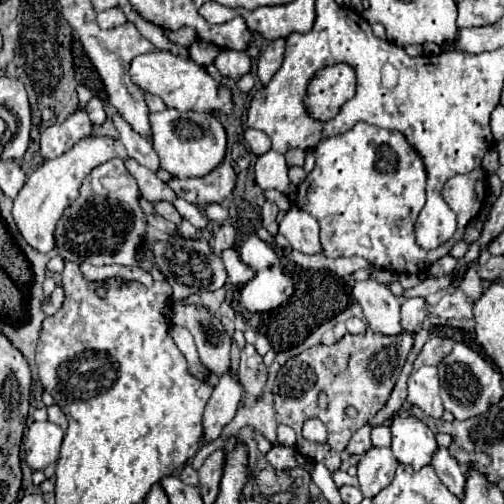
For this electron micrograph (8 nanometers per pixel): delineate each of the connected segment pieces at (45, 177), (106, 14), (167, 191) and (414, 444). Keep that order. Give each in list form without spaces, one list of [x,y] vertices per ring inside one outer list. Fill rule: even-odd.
[[[89,136],[87,140],[79,140],[71,150],[67,150],[63,156],[57,156],[53,160],[43,162],[25,182],[19,196],[15,198],[13,206],[13,218],[15,224],[23,236],[23,240],[35,248],[37,252],[51,252],[55,246],[53,230],[55,222],[61,218],[63,210],[79,196],[79,186],[83,178],[97,168],[99,164],[105,164],[107,160],[115,158],[115,140],[111,136]]]
[[[111,8],[111,10],[103,10],[97,14],[97,24],[101,28],[115,28],[127,22],[127,16],[119,10],[119,8]]]
[[[127,158],[125,164],[127,164],[127,170],[131,172],[131,176],[137,180],[139,190],[141,190],[141,196],[143,196],[145,200],[149,200],[149,202],[169,200],[169,202],[173,202],[173,200],[177,198],[175,192],[173,192],[165,182],[161,182],[161,180],[155,176],[153,170],[141,166],[141,164],[139,164],[137,160],[133,160],[133,158]]]
[[[401,410],[393,414],[393,456],[401,464],[409,464],[415,470],[421,470],[431,462],[431,456],[437,448],[435,434],[423,424],[417,416],[403,416]]]

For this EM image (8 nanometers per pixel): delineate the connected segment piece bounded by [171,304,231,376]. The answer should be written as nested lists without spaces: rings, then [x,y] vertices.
[[[175,306],[173,318],[175,324],[185,326],[197,344],[199,358],[207,370],[221,376],[229,368],[229,350],[231,350],[231,336],[225,332],[219,318],[207,314],[205,310],[191,306]]]

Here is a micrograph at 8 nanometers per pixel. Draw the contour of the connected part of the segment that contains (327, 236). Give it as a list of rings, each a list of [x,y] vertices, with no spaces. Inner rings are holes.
[[[367,122],[355,124],[349,132],[333,136],[325,142],[321,142],[315,148],[317,154],[317,164],[313,172],[307,174],[305,182],[299,184],[295,204],[301,210],[307,210],[321,226],[321,246],[323,254],[329,258],[339,258],[339,256],[361,256],[369,264],[399,272],[399,274],[423,274],[429,270],[429,266],[445,256],[455,242],[461,240],[465,226],[479,216],[479,212],[485,206],[485,196],[487,196],[487,174],[483,168],[475,168],[469,174],[453,176],[445,182],[443,186],[443,200],[445,204],[457,214],[457,232],[447,244],[441,244],[435,250],[423,250],[419,248],[415,240],[415,220],[419,212],[425,206],[425,182],[427,182],[427,172],[423,166],[423,160],[411,148],[407,138],[397,132],[397,130],[385,130]]]

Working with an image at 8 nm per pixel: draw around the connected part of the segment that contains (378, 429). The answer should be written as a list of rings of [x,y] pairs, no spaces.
[[[375,426],[371,430],[371,442],[375,448],[389,448],[391,446],[391,432],[387,426]]]

